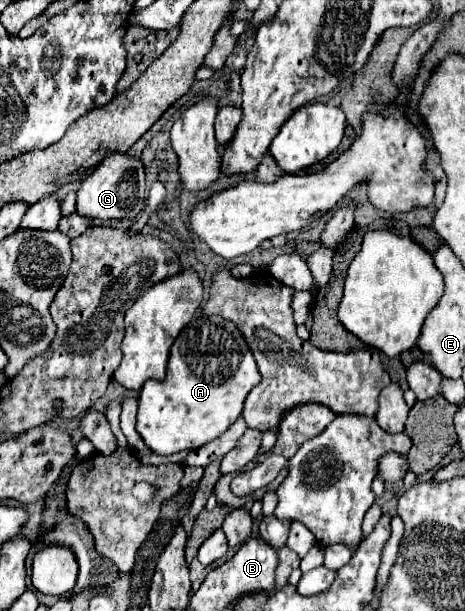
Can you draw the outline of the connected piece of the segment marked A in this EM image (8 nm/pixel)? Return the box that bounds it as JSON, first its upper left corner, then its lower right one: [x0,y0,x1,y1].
[137,316,261,456]

